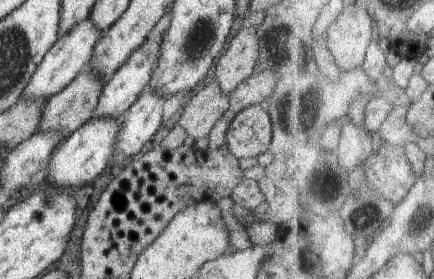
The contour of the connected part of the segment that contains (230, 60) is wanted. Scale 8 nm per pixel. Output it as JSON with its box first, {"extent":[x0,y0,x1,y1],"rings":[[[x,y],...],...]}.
{"extent":[214,27,258,94],"rings":[[[240,27],[217,61],[214,80],[223,93],[229,94],[255,70],[257,60],[258,36],[255,36],[255,29]]]}

